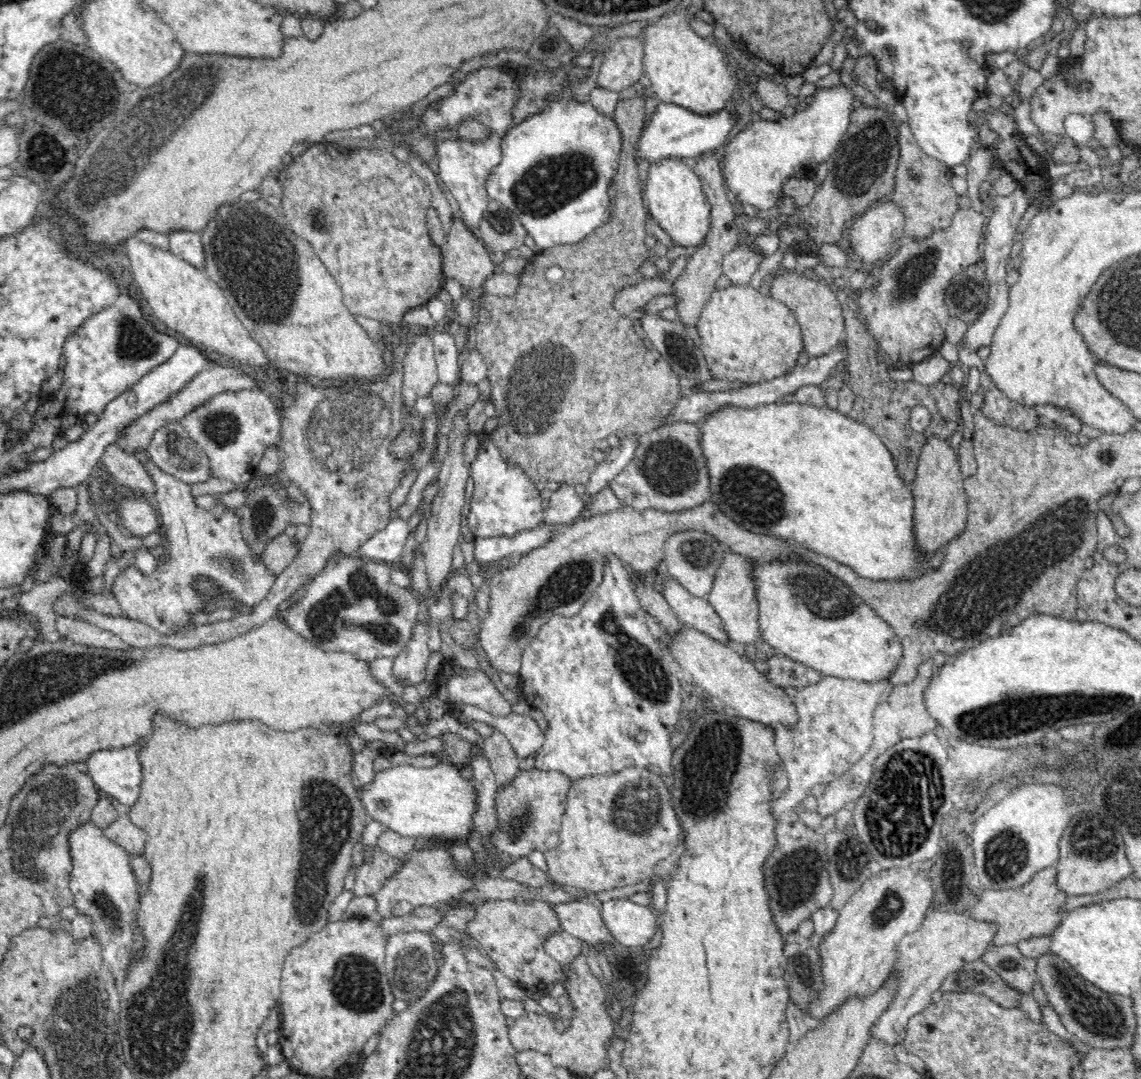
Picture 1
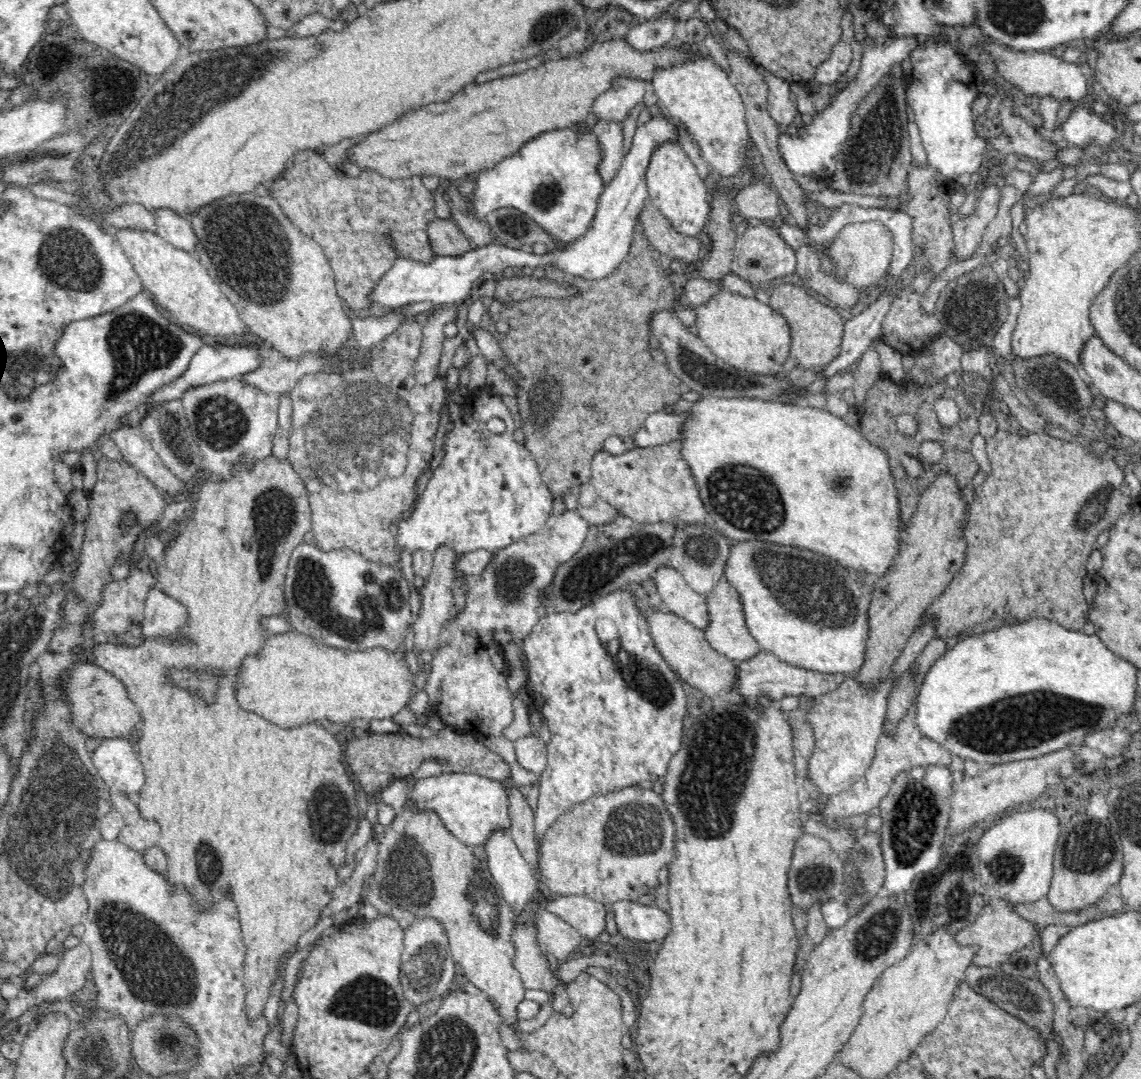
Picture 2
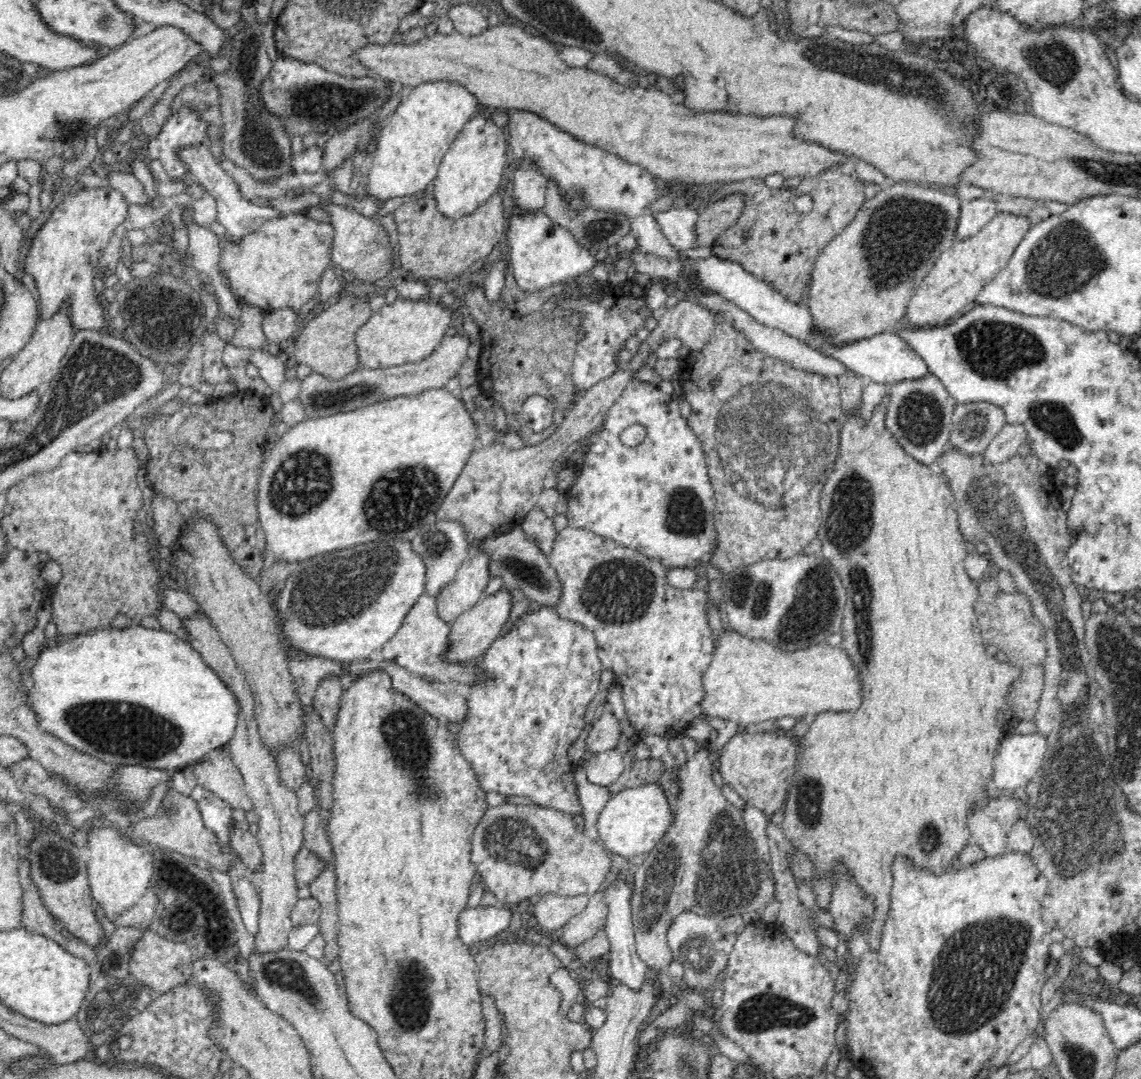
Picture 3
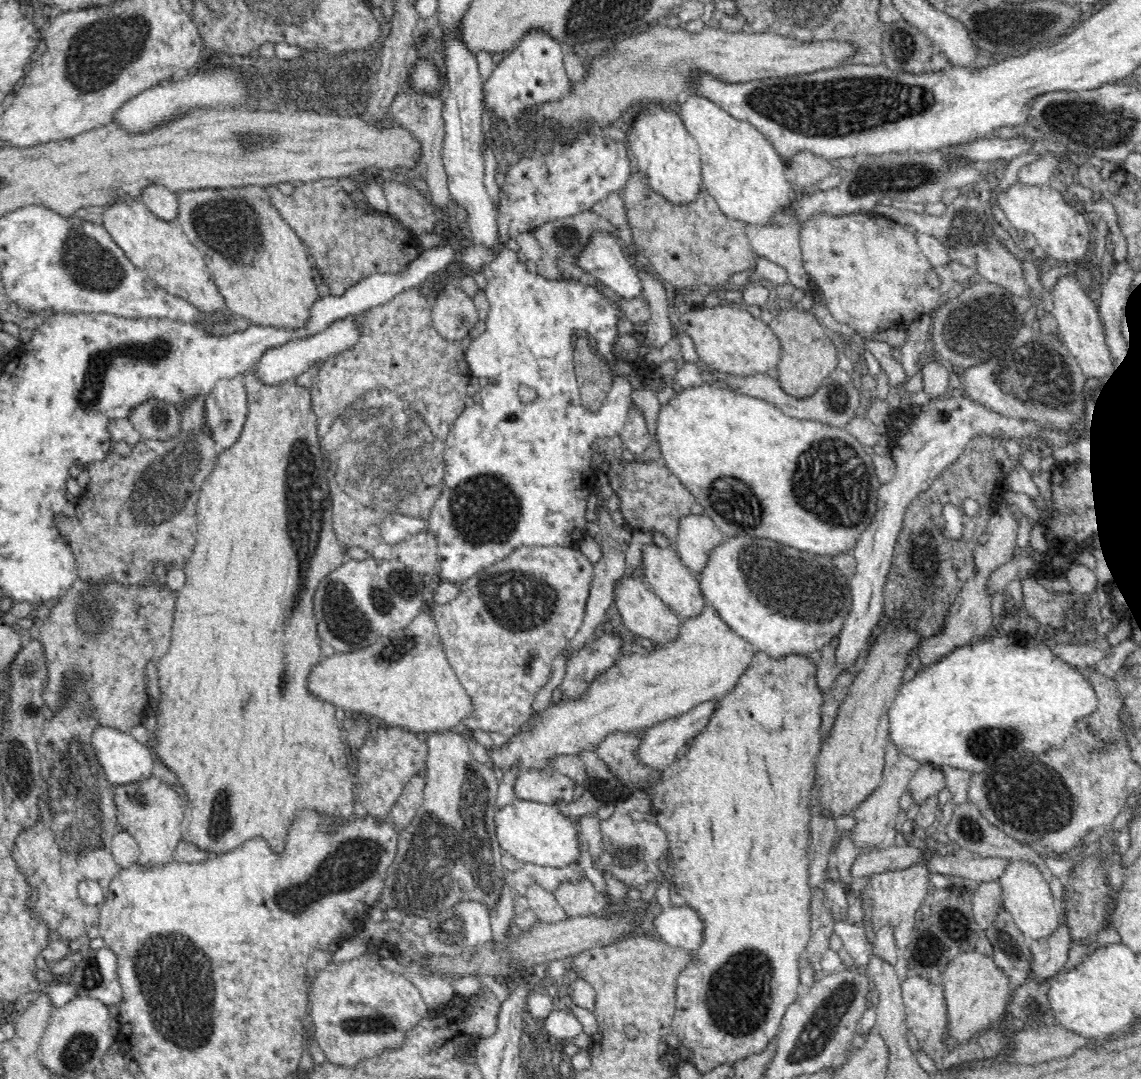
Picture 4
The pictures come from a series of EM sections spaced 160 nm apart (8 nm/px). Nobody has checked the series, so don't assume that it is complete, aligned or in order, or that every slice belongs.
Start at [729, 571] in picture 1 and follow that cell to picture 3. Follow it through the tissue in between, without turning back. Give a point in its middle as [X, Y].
[420, 645]

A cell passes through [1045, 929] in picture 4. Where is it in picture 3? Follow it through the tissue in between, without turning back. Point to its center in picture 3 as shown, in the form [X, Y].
[119, 873]

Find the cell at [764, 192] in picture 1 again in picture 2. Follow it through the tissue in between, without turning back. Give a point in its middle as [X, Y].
[814, 152]

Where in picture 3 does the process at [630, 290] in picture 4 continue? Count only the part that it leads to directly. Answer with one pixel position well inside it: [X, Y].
[542, 255]

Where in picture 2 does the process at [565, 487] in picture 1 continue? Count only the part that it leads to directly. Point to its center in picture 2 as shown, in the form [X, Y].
[468, 688]

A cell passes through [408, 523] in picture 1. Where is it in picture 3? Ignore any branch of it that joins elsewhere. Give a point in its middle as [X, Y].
[656, 498]

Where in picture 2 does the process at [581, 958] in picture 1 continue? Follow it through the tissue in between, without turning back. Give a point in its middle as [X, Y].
[588, 1046]

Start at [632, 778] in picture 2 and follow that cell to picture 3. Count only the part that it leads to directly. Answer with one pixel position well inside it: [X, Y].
[520, 720]

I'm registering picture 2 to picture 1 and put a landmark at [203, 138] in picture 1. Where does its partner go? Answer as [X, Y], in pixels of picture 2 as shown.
[203, 138]

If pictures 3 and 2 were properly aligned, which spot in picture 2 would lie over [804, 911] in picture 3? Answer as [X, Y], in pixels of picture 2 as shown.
[336, 911]

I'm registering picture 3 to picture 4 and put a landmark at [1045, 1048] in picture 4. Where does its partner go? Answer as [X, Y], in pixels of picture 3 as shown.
[95, 1048]

